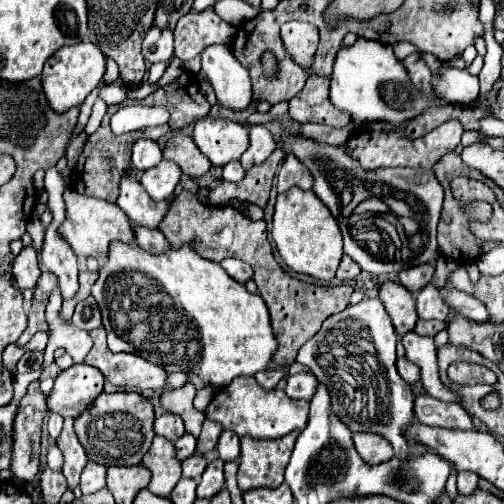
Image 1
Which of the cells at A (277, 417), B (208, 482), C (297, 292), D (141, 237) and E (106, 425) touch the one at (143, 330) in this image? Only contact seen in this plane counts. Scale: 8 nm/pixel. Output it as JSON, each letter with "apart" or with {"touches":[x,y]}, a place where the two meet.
{"A":{"touches":[236,377]},"B":"apart","C":{"touches":[270,325]},"D":{"touches":[150,251]},"E":"apart"}

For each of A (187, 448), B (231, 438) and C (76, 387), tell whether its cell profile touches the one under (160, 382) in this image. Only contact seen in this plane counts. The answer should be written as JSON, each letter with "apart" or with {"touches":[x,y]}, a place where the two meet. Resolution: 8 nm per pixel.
{"A":"apart","B":"apart","C":{"touches":[96,368]}}

